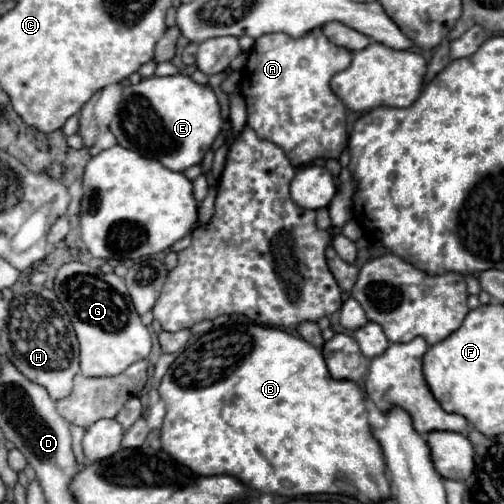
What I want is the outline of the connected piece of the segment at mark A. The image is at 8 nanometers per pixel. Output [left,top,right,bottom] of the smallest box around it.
[240,29,352,167]

